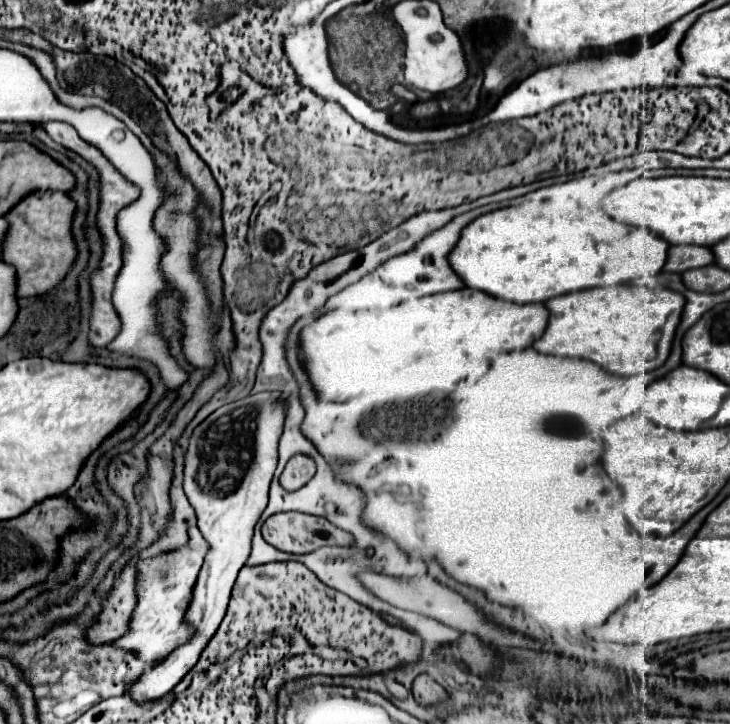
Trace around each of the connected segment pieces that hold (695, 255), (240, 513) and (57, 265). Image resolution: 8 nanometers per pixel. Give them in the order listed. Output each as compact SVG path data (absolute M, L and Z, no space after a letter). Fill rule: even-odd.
M672 245L668 249L668 259L664 263L666 273L684 273L688 269L704 267L714 263L714 255L708 247L698 245Z
M256 393L228 403L206 417L190 437L184 465L184 491L208 543L208 553L184 617L184 623L194 627L194 633L190 641L174 649L164 661L142 673L128 691L136 701L158 699L178 685L198 663L200 653L224 619L236 575L250 555L254 525L266 509L270 481L278 463L278 439L284 423L284 409L278 403L278 397L278 393Z
M32 191L4 215L4 219L8 221L8 231L2 243L2 261L10 263L16 269L16 297L42 295L50 291L60 283L60 279L70 269L76 257L76 249L70 235L70 221L72 221L74 207L76 207L74 201L62 191Z

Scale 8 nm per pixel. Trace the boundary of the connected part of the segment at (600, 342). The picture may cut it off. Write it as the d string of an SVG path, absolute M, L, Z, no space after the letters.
M616 285L616 287L598 287L588 291L576 291L560 295L552 301L546 301L544 307L550 311L548 327L544 335L532 345L538 353L560 355L560 357L578 357L600 365L612 375L638 375L658 369L670 355L672 337L680 323L684 309L684 297L670 289L648 289L634 285Z

